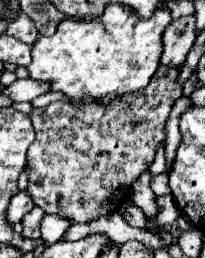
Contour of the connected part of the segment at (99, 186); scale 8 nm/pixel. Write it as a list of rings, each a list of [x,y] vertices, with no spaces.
[[[158,68],[148,88],[142,88],[136,96],[130,96],[132,102],[124,102],[124,96],[118,96],[110,104],[90,102],[72,106],[68,102],[52,102],[46,108],[34,108],[30,112],[30,120],[36,138],[26,152],[28,194],[34,204],[46,214],[64,216],[72,224],[88,224],[100,216],[118,212],[130,198],[132,184],[150,168],[158,146],[166,140],[166,120],[174,102],[182,96],[182,84],[176,76],[178,72],[174,68]]]

